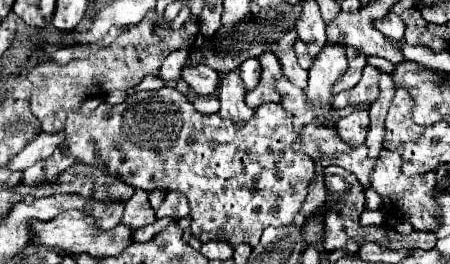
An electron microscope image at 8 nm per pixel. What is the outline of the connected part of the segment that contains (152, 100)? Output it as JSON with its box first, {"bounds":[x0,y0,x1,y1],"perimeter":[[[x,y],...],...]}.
{"bounds":[24,86,314,248],"perimeter":[[[164,86],[152,92],[140,90],[116,106],[102,102],[90,114],[68,112],[64,134],[64,142],[48,160],[42,160],[40,164],[34,164],[24,172],[24,186],[52,184],[68,168],[76,164],[88,164],[146,192],[160,190],[164,194],[184,194],[190,204],[192,236],[200,242],[222,240],[232,248],[236,248],[238,244],[248,244],[250,248],[254,248],[260,242],[264,228],[280,228],[292,224],[294,216],[300,210],[300,204],[306,198],[308,180],[312,180],[314,176],[312,160],[308,160],[308,156],[292,152],[292,140],[296,140],[292,114],[284,112],[284,108],[274,102],[262,104],[256,110],[256,116],[252,116],[252,120],[248,120],[246,124],[232,124],[218,114],[200,114],[192,104],[188,104],[182,92]]]}

